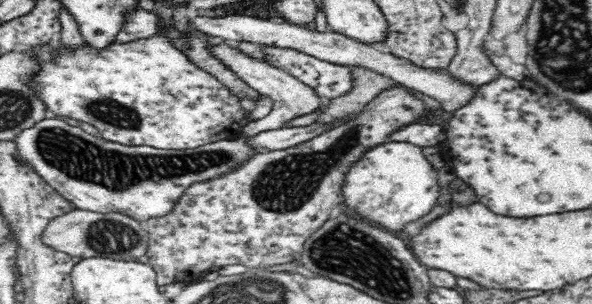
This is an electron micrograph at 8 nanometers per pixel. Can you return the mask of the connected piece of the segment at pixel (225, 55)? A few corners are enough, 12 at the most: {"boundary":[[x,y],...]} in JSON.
{"boundary":[[220,40],[209,45],[252,89],[268,96],[268,115],[240,136],[280,128],[326,101],[314,87]]}

